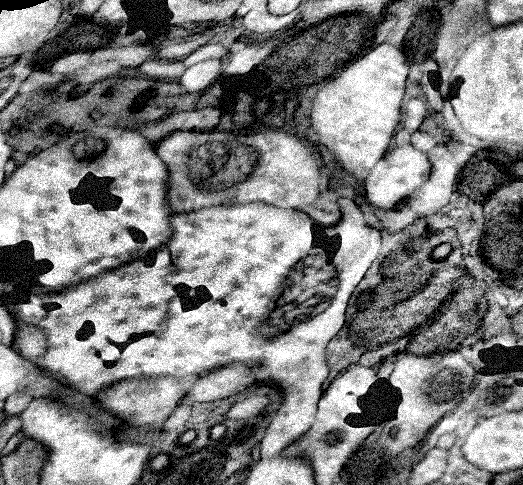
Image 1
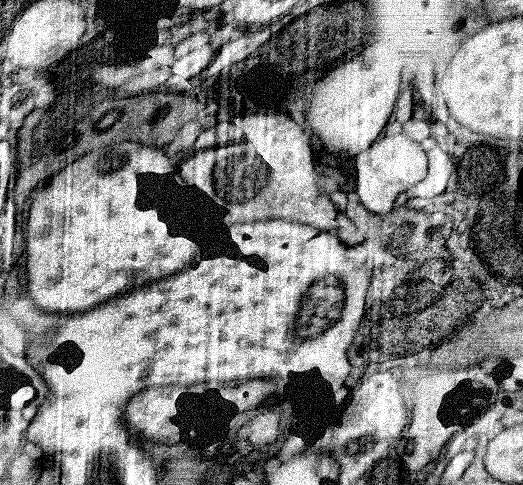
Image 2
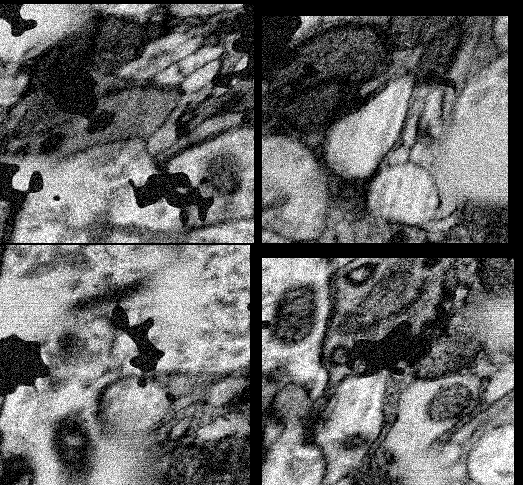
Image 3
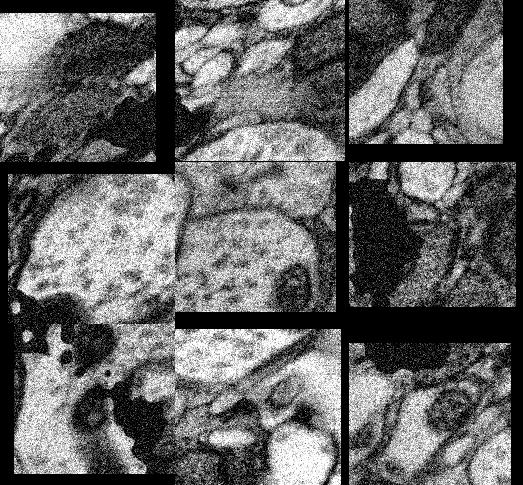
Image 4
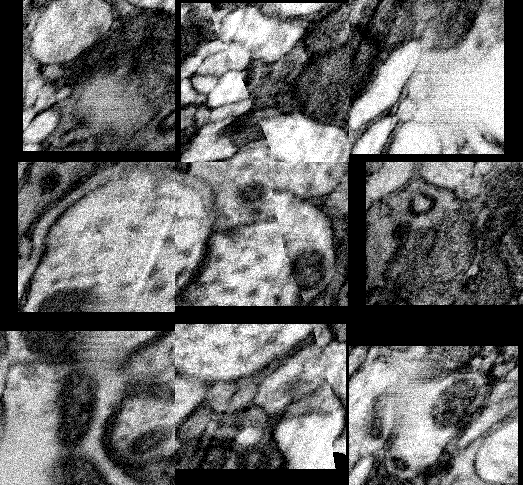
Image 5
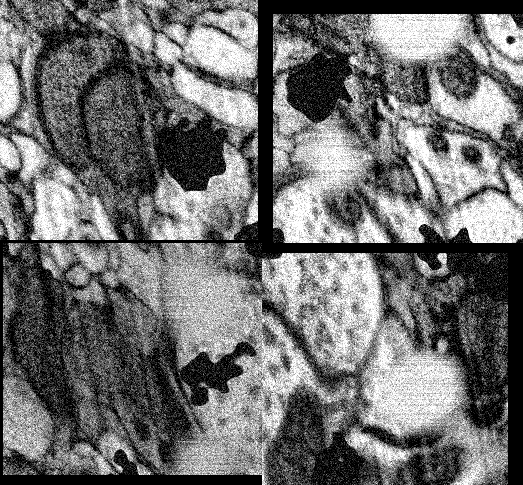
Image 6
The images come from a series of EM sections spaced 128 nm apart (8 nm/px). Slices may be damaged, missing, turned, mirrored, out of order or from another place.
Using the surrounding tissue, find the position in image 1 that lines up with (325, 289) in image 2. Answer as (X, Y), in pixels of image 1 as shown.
(311, 278)

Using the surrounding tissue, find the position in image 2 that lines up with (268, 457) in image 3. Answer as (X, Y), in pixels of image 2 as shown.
(292, 453)

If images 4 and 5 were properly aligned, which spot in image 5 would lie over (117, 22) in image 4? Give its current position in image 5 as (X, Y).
(162, 12)

